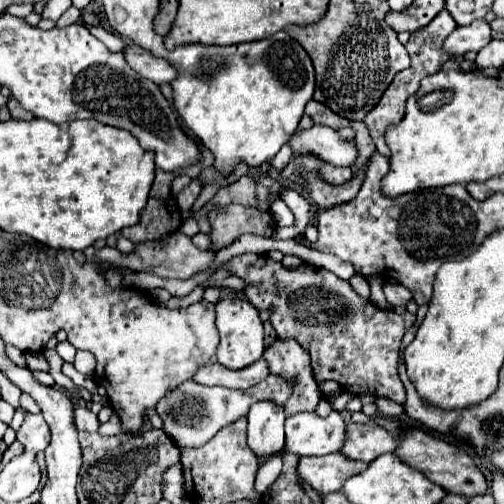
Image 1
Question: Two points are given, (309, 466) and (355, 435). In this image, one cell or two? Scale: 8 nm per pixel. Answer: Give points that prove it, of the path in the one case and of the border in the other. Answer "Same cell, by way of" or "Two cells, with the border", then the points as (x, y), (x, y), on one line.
Two cells, with the border (340, 452), (341, 455), (347, 457), (347, 459), (358, 462), (362, 461), (365, 462), (367, 465)

